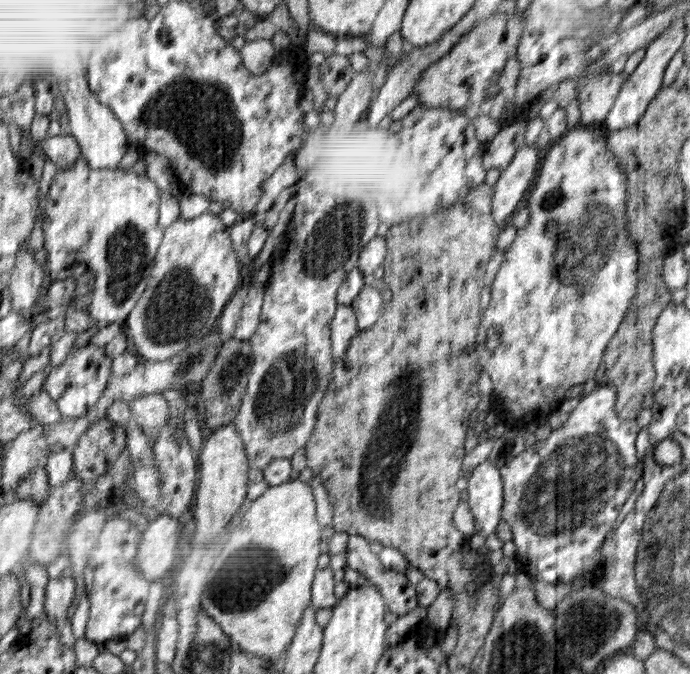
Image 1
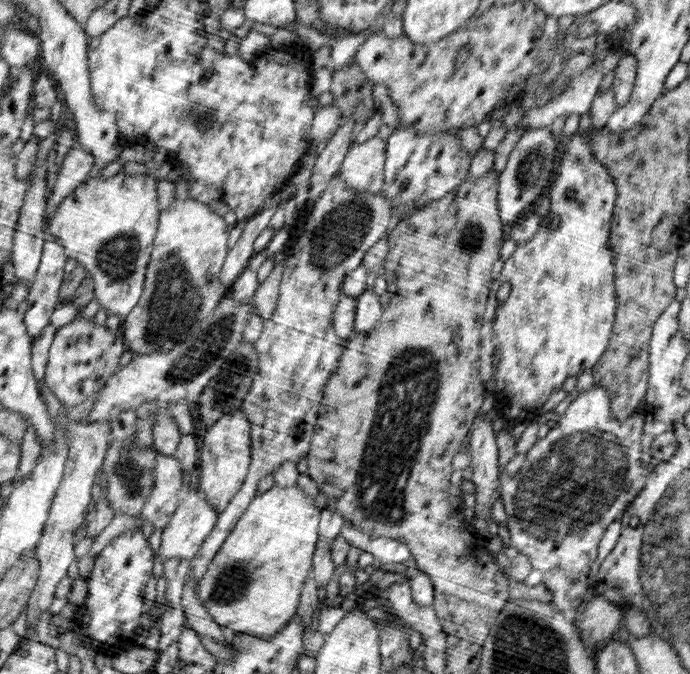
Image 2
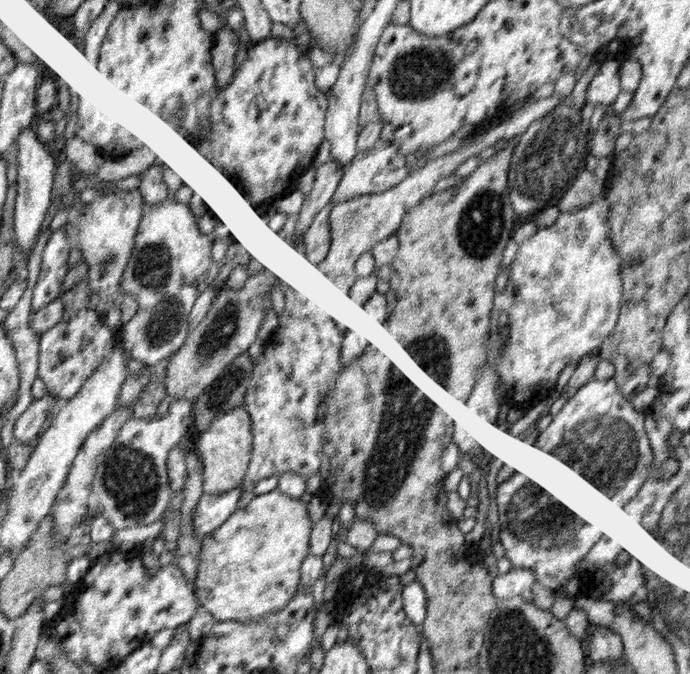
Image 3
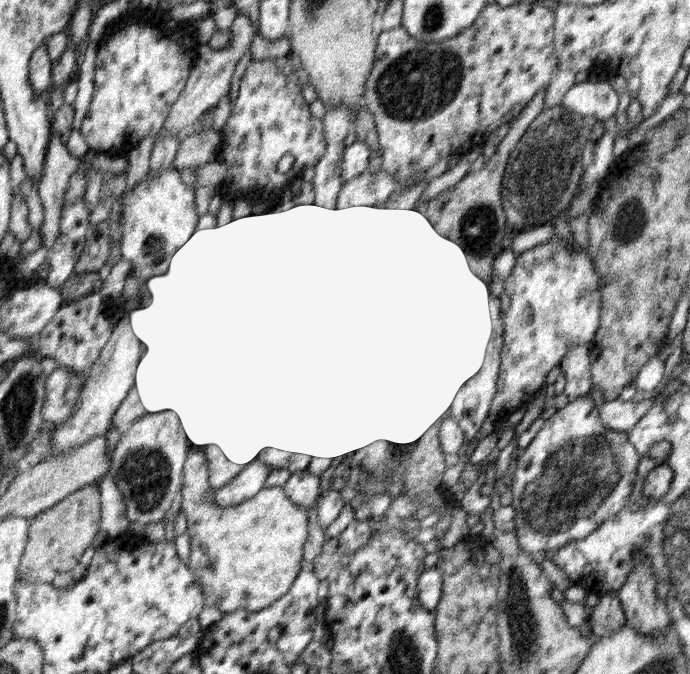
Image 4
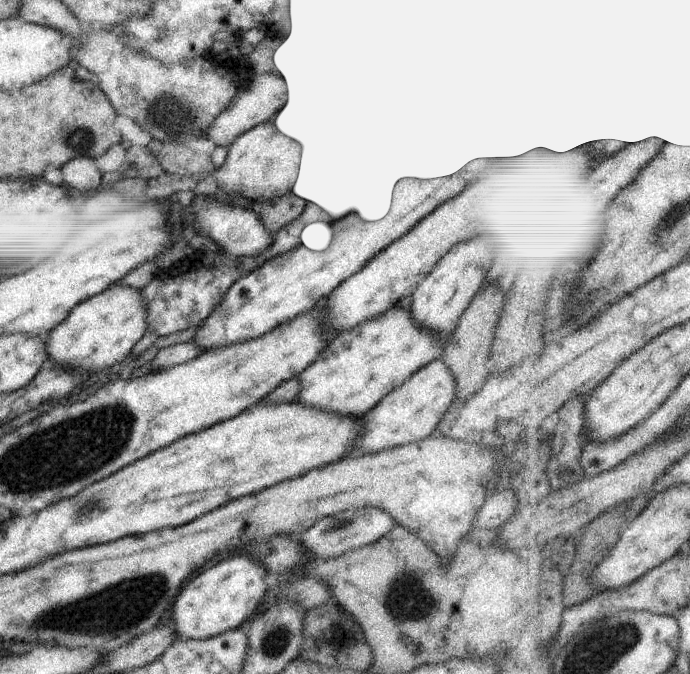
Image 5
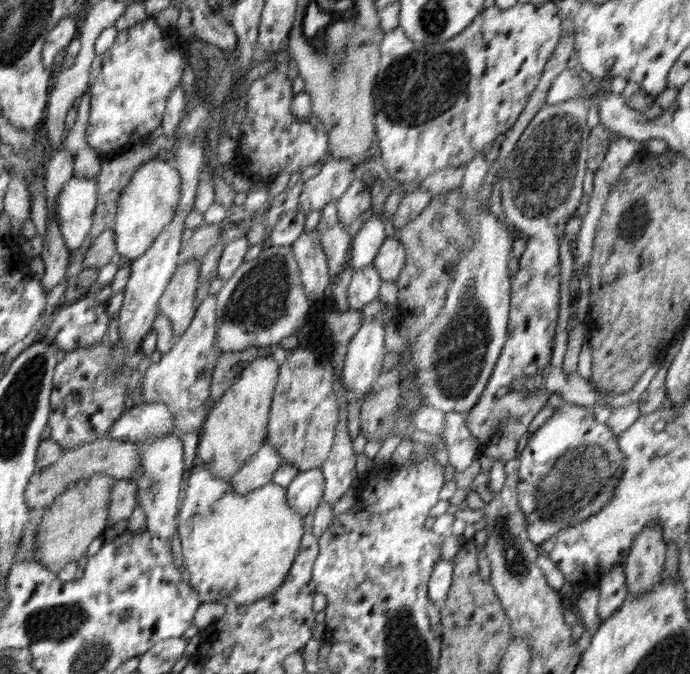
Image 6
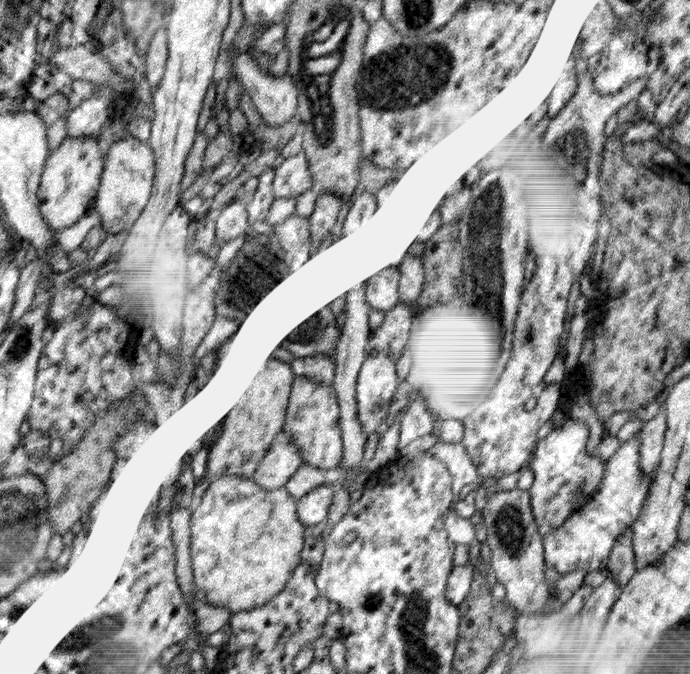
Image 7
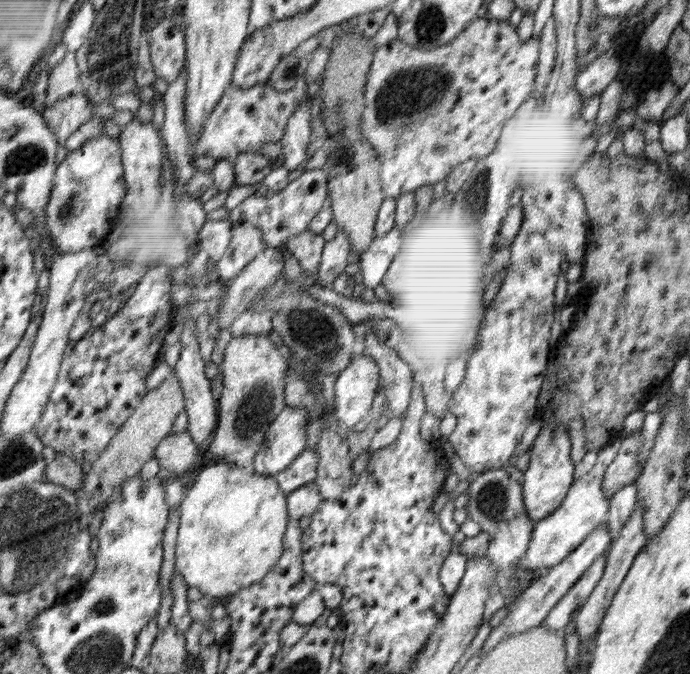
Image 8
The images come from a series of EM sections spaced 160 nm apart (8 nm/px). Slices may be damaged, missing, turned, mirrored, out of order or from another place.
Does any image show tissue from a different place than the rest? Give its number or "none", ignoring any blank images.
5

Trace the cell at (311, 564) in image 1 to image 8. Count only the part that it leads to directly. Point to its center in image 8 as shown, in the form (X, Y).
(232, 527)

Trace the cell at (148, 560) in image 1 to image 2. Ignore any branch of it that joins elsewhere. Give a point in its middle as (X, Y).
(195, 520)

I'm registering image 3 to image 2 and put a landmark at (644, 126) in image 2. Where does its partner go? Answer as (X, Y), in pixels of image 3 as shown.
(653, 115)

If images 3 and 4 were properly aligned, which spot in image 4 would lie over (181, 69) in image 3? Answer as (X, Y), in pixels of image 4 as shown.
(172, 80)

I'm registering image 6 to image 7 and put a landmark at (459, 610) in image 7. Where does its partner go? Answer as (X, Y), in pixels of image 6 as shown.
(450, 602)

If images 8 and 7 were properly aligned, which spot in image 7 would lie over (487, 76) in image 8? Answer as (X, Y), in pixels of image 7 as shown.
(474, 65)

